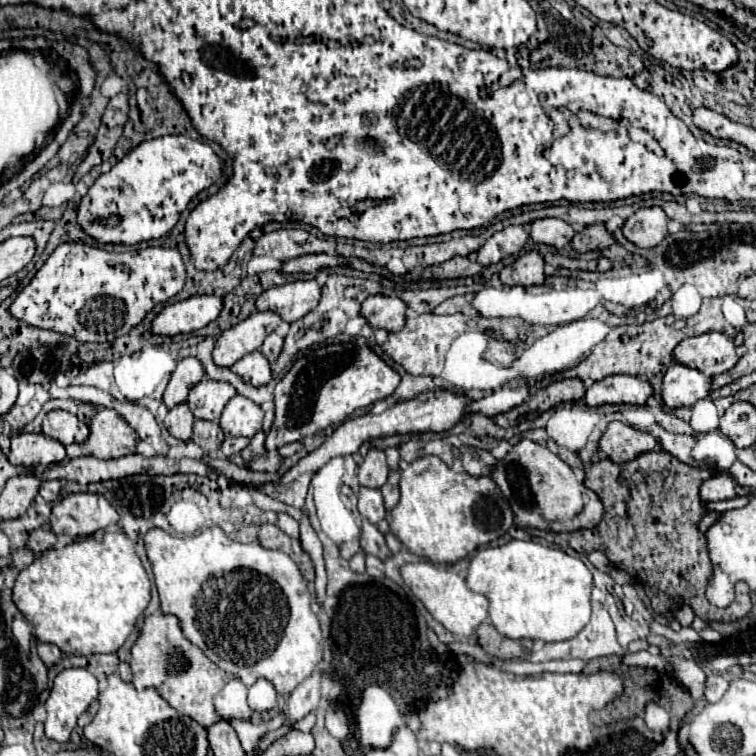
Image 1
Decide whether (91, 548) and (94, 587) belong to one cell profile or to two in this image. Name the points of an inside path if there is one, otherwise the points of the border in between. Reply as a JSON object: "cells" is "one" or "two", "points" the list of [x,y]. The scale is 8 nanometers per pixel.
{"cells":"one","points":[[94,568]]}

